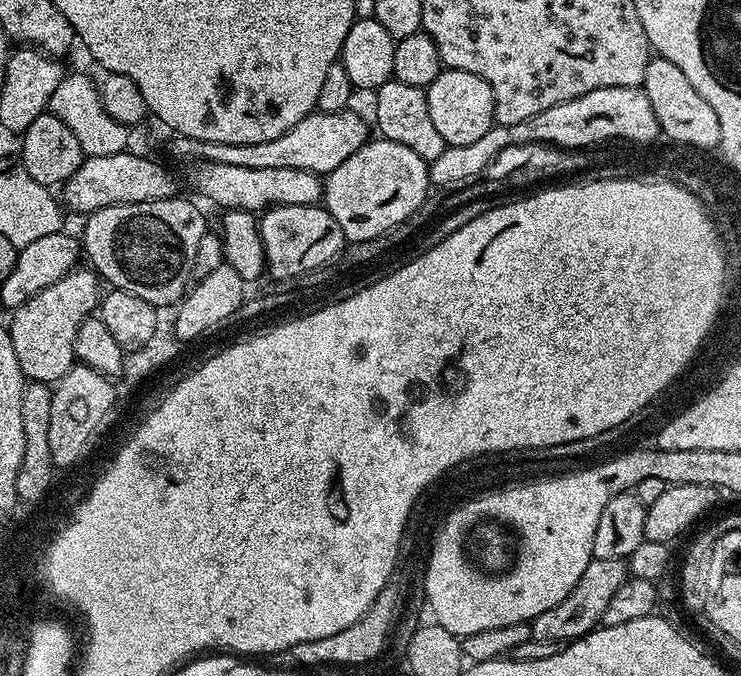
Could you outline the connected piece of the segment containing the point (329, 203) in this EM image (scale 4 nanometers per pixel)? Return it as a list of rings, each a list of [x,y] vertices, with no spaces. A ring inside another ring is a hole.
[[[383,138],[369,139],[342,166],[323,177],[323,207],[342,226],[349,241],[372,239],[390,230],[406,218],[410,218],[430,193],[428,178],[429,161],[418,158],[414,150],[402,146],[402,142],[390,142]]]

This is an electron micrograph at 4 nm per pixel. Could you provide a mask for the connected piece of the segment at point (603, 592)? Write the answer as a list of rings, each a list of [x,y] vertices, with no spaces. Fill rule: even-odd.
[[[614,558],[591,560],[586,570],[582,570],[582,578],[578,578],[578,586],[574,586],[574,590],[570,590],[570,594],[566,594],[566,598],[562,598],[558,606],[546,610],[546,614],[531,621],[532,639],[542,642],[554,642],[555,640],[571,642],[593,631],[600,624],[602,614],[606,614],[606,605],[610,602],[610,598],[614,598],[618,586],[622,586],[625,579],[625,561]]]

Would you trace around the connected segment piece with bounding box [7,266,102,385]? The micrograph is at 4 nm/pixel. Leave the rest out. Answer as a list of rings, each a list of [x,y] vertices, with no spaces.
[[[77,266],[70,274],[66,274],[66,278],[60,278],[58,282],[54,282],[54,286],[46,286],[46,290],[34,294],[34,298],[30,298],[11,313],[12,324],[9,323],[7,329],[14,342],[14,355],[18,357],[18,366],[25,378],[37,384],[51,385],[72,369],[72,365],[77,363],[75,342],[78,338],[78,326],[82,326],[82,322],[97,311],[101,299],[100,277],[91,267]]]

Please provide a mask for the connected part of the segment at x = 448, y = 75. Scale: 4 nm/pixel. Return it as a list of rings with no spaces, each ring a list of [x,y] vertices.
[[[453,68],[442,70],[438,74],[438,78],[434,78],[434,82],[428,85],[426,91],[430,106],[430,118],[433,120],[438,134],[442,134],[445,145],[466,146],[466,142],[475,142],[477,138],[482,138],[482,134],[486,134],[486,130],[492,128],[496,118],[494,94],[490,90],[490,86],[486,82],[482,82],[482,78],[478,78],[478,74],[470,74]]]

